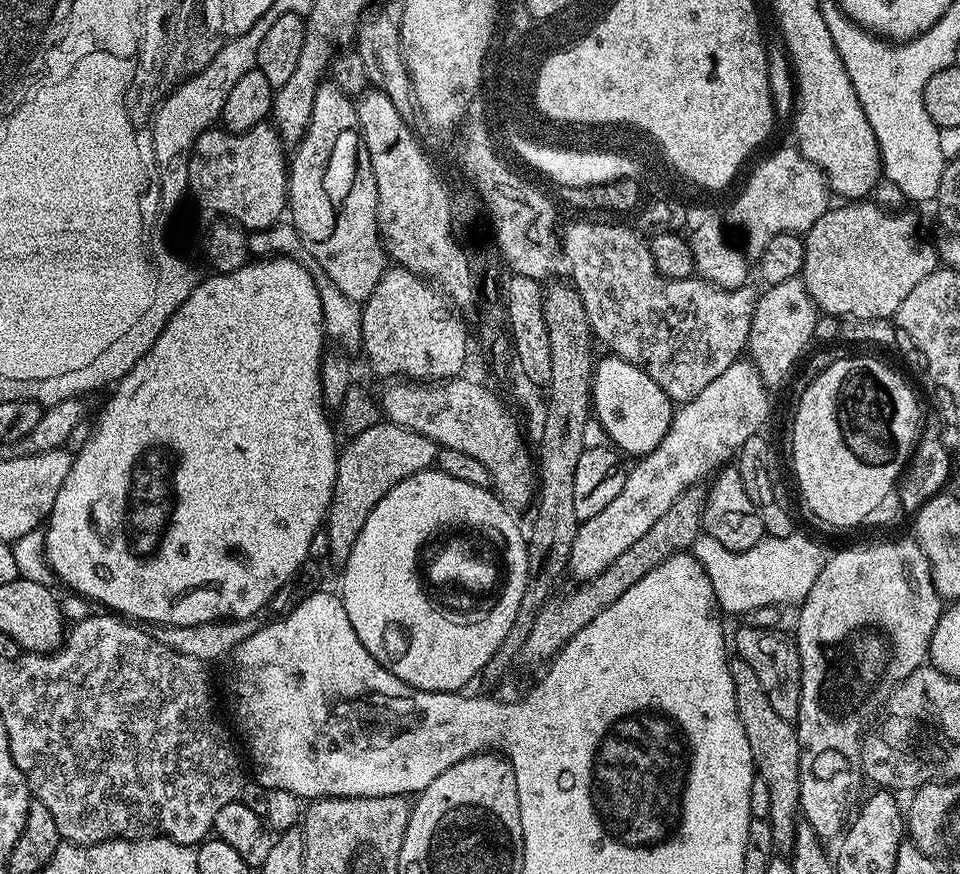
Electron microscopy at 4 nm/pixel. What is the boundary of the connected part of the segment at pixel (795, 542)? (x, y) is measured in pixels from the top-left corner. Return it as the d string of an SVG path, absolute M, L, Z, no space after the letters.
M793 534L786 538L774 538L765 535L750 550L745 552L731 552L729 548L725 552L694 552L697 562L706 570L710 578L710 586L714 586L716 603L725 613L740 612L747 614L758 606L785 606L784 604L799 605L810 594L810 586L814 586L814 578L822 570L826 559L825 553L820 553L820 548L808 536Z

